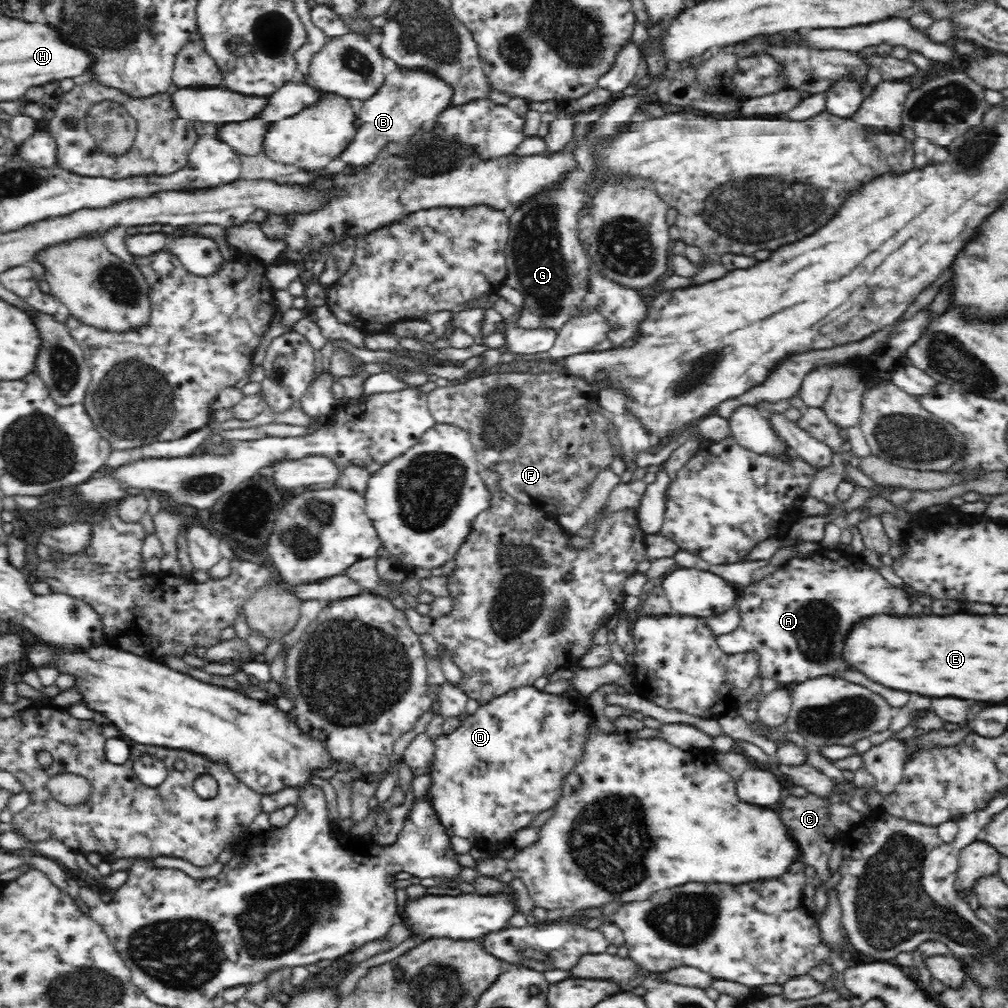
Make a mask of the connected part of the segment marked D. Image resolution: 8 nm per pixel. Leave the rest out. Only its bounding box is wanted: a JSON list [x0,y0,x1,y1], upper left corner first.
[418,685,593,848]

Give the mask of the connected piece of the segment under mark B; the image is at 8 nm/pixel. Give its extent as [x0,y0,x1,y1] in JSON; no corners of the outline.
[338,68,452,169]

